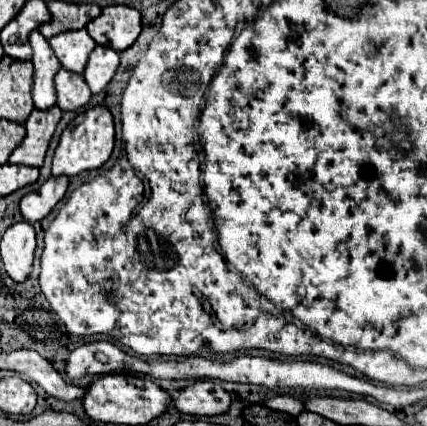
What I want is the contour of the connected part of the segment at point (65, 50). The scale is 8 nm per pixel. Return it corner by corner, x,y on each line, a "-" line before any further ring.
71,30
61,32
49,40
51,48
55,50
59,62
63,68
69,68
69,72
81,74
85,70
87,58
95,48
95,40
87,34
87,30

